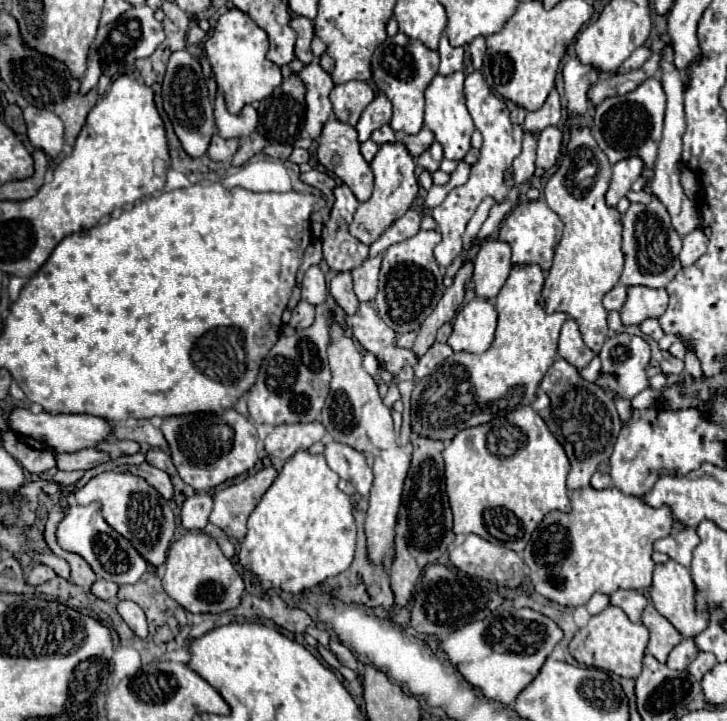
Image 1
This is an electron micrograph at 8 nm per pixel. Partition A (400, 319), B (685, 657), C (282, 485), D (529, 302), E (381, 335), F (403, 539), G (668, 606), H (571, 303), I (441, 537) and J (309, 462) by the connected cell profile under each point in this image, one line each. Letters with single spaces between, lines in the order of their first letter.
A
B
C J
D
E
F I
G
H

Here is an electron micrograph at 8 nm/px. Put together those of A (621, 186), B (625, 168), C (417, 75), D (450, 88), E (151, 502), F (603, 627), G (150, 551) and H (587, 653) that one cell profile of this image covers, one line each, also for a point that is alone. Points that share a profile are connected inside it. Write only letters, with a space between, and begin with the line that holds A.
A B
C
D
E G
F H

